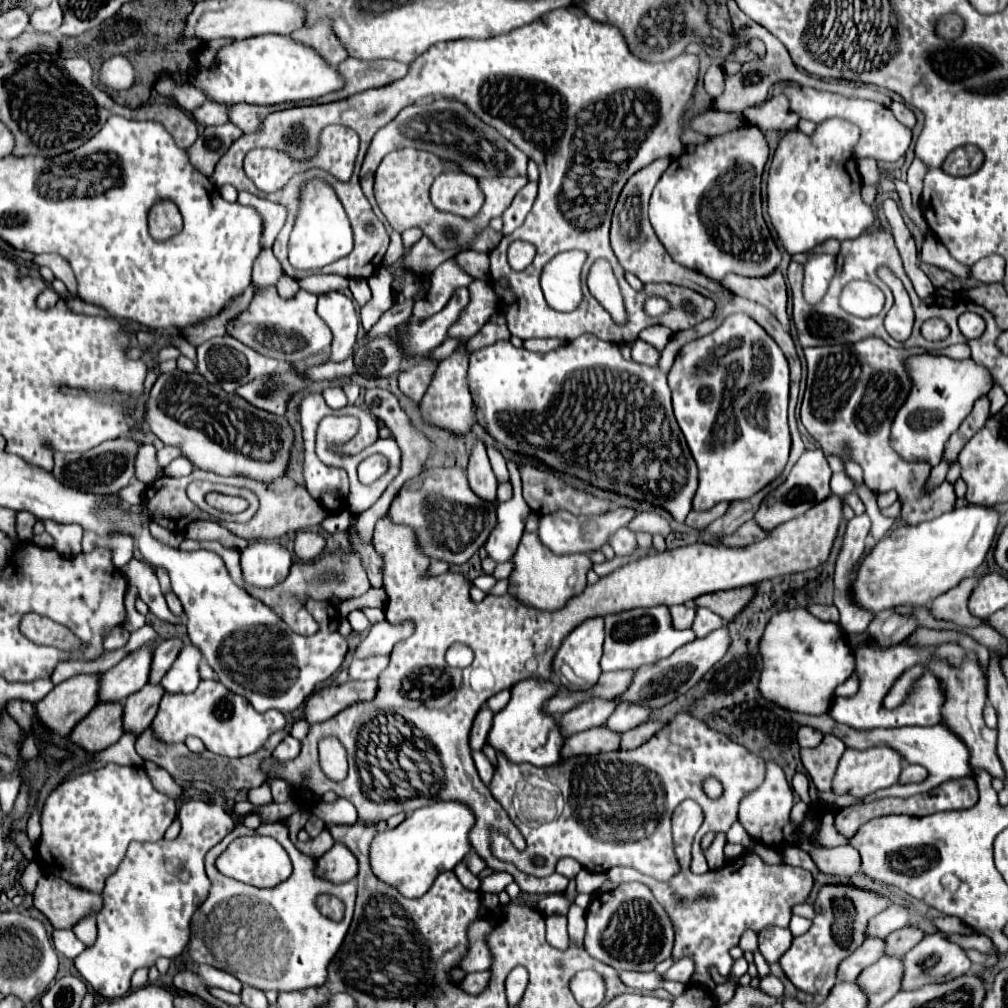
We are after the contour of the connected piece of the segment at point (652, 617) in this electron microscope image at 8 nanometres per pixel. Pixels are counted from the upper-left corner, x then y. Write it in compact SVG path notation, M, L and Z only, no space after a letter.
M652 606L652 608L632 608L616 614L604 616L606 624L606 642L604 642L604 656L602 656L602 670L626 670L626 668L638 668L644 664L658 662L666 656L670 656L680 646L694 640L692 630L676 630L670 618L670 612L666 606Z

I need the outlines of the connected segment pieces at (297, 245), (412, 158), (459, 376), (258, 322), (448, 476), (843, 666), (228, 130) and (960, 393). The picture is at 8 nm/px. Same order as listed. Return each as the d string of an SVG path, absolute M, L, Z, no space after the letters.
M310 182L302 194L302 214L298 216L288 243L290 264L298 270L320 270L352 250L352 228L336 194L324 182Z
M398 150L398 152L390 152L386 156L386 160L382 160L382 164L376 172L374 194L376 194L376 202L382 210L382 214L392 224L394 230L402 232L408 228L420 228L440 248L454 248L456 246L454 244L456 240L446 240L444 236L446 236L446 230L452 230L458 224L458 216L438 212L428 198L428 190L430 190L432 180L446 170L456 170L456 168L446 164L444 160L436 158L434 154L422 152L422 150Z
M462 346L446 360L442 360L436 368L436 374L420 402L422 418L430 424L446 428L450 432L462 434L472 426L472 398L466 386L466 370L468 370L468 354L462 352Z
M266 288L260 294L254 294L248 310L230 324L228 334L258 354L284 362L302 362L332 344L330 330L326 330L326 324L316 314L316 294L306 290L298 290L298 294L290 300L280 298L276 288Z
M428 468L424 470L418 478L410 480L408 484L404 484L404 488L400 490L400 494L396 496L396 500L392 502L390 510L388 510L392 522L398 524L406 524L412 526L418 534L418 542L422 544L422 550L426 550L426 554L430 558L438 558L438 560L446 560L450 564L462 564L468 562L470 556L482 548L490 536L490 532L496 526L496 500L482 500L478 498L472 488L468 486L466 480L466 472L462 468Z
M804 608L774 614L762 636L764 660L760 692L772 702L798 714L826 714L832 692L854 672L854 652L844 630L834 622L822 622Z
M230 122L222 124L222 126L208 126L198 136L198 140L188 148L192 164L198 166L198 170L202 170L204 174L212 174L218 160L222 158L222 154L240 136L242 136L242 130Z
M922 354L906 360L906 368L914 388L892 422L890 446L908 462L928 462L930 466L938 466L948 438L970 414L974 402L988 394L994 382L990 372L972 360L950 360L946 356Z

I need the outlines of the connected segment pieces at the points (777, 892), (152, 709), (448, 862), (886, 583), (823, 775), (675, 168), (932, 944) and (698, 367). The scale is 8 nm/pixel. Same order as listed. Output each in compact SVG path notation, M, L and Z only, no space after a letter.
M684 800L672 814L672 840L674 852L680 862L680 872L670 878L668 882L658 882L650 876L640 874L634 868L612 868L606 876L614 884L622 884L624 880L638 880L646 884L656 900L666 908L670 914L674 928L676 928L676 944L672 956L676 960L684 956L692 956L696 962L696 972L692 982L700 984L702 988L714 990L714 982L708 974L708 966L716 966L718 972L726 978L732 970L732 956L728 950L738 944L742 932L752 928L760 932L766 926L788 926L790 922L790 908L794 904L802 904L812 890L812 874L804 868L794 868L788 864L766 864L756 852L744 852L730 864L720 870L710 870L702 876L690 872L691 847L694 836L702 824L702 810L694 800Z
M146 684L142 690L130 694L124 700L124 730L140 734L148 728L158 712L158 702L162 696L164 690L160 684Z
M438 800L414 810L402 824L380 832L370 848L372 872L382 882L400 890L406 898L420 898L432 886L438 874L452 870L470 852L470 830L476 822L474 812L456 800Z
M962 506L916 526L900 526L880 540L862 560L852 594L860 606L880 612L900 604L928 606L936 596L952 590L984 562L994 544L1000 512L982 506Z
M826 734L820 746L804 748L800 752L802 764L820 792L832 792L832 778L836 774L836 768L844 750L846 750L846 744L838 736Z
M738 130L710 138L694 154L672 160L650 198L652 228L674 262L722 280L728 274L766 278L782 260L762 216L760 178L768 146L760 130Z
M936 932L936 934L928 934L920 944L916 944L904 956L904 966L906 972L902 980L902 990L910 990L910 988L920 988L928 982L948 982L952 978L958 978L970 970L972 962L958 944L950 942L942 932Z
M732 314L728 316L712 334L708 336L702 336L698 340L692 340L688 342L676 356L674 360L674 366L672 370L668 372L668 386L672 390L672 406L674 406L674 416L676 416L676 422L688 442L688 448L698 464L698 478L700 478L700 484L698 484L698 490L694 494L694 510L706 510L706 508L712 508L714 504L726 500L726 502L732 502L732 500L744 500L744 498L750 498L754 496L758 490L762 490L766 484L770 484L786 466L788 462L788 452L790 452L790 432L788 432L788 420L786 420L786 410L788 410L788 384L790 384L790 378L788 378L788 362L782 354L782 350L778 348L778 344L762 330L762 326L758 326L758 322L754 322L754 318L748 318L748 314Z

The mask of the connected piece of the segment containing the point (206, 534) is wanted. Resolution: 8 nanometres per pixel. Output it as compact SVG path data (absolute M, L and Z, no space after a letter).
M196 520L194 522L194 538L196 540L218 540L236 550L242 550L248 546L248 540L234 536L230 530L222 528L218 522L212 522L212 520Z

